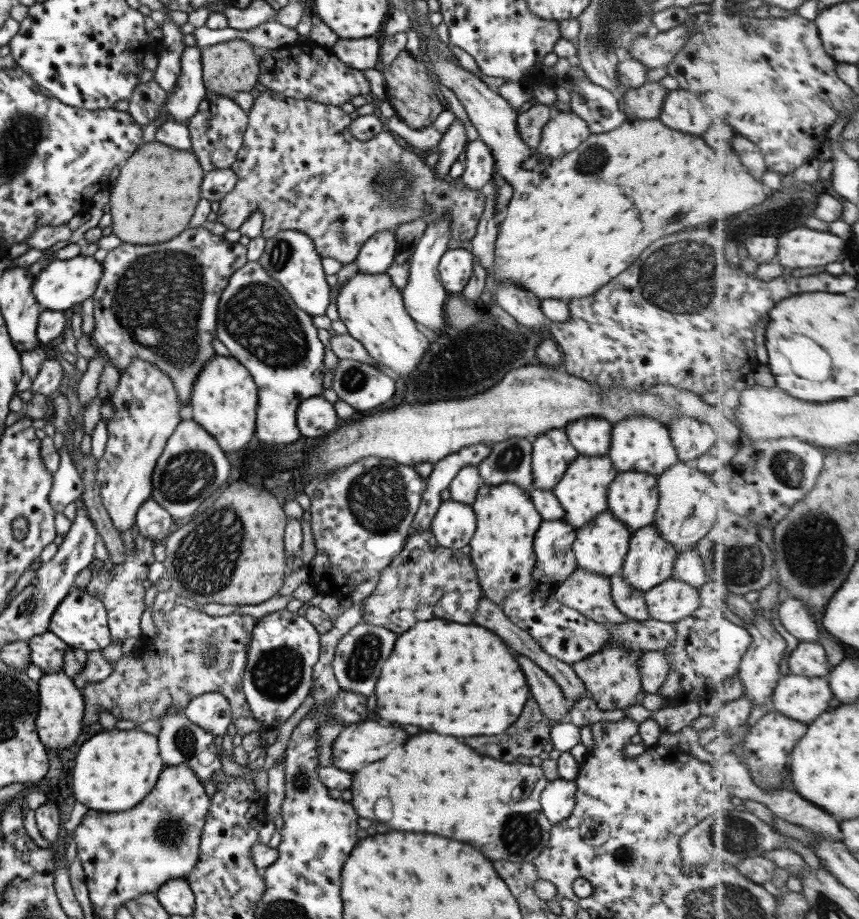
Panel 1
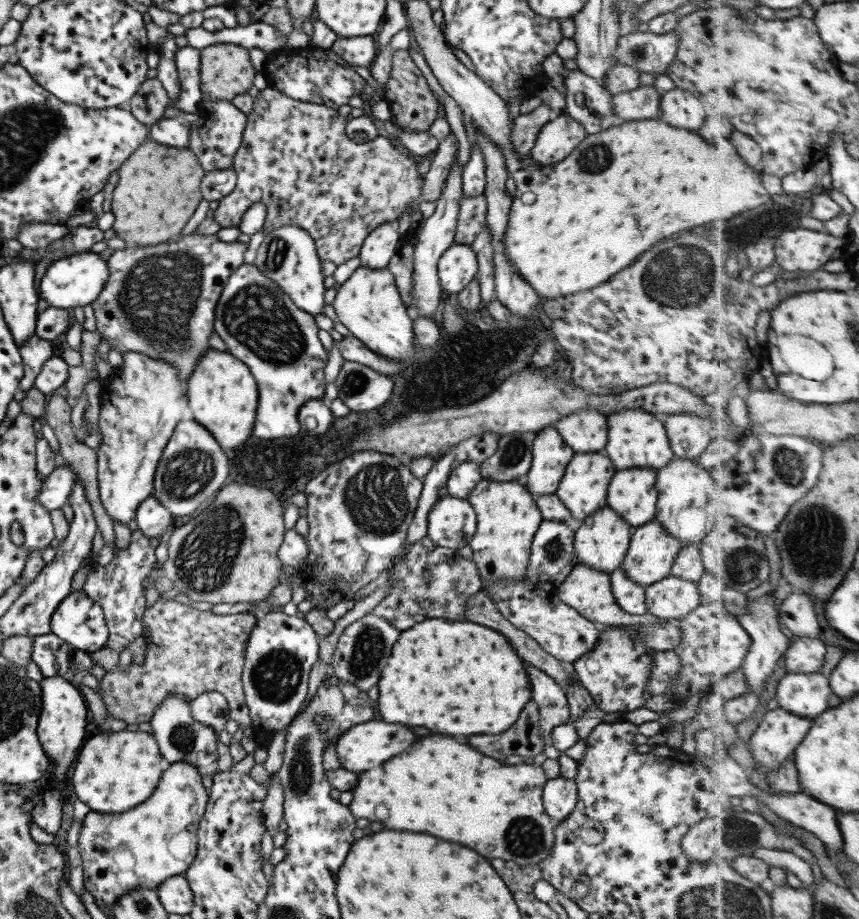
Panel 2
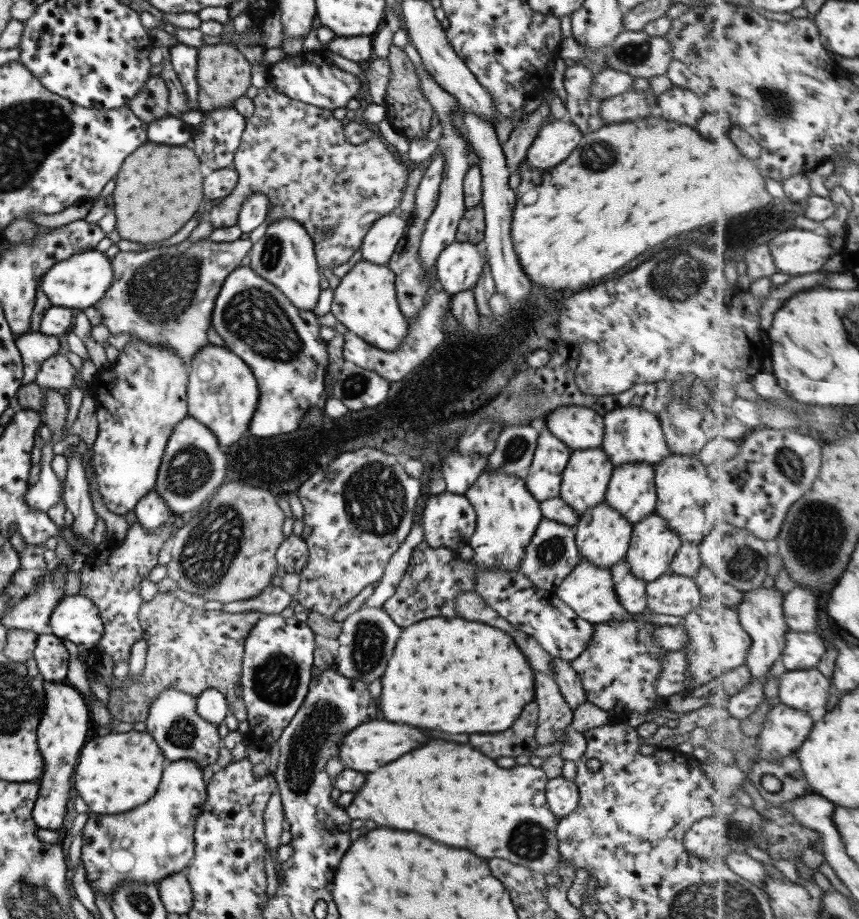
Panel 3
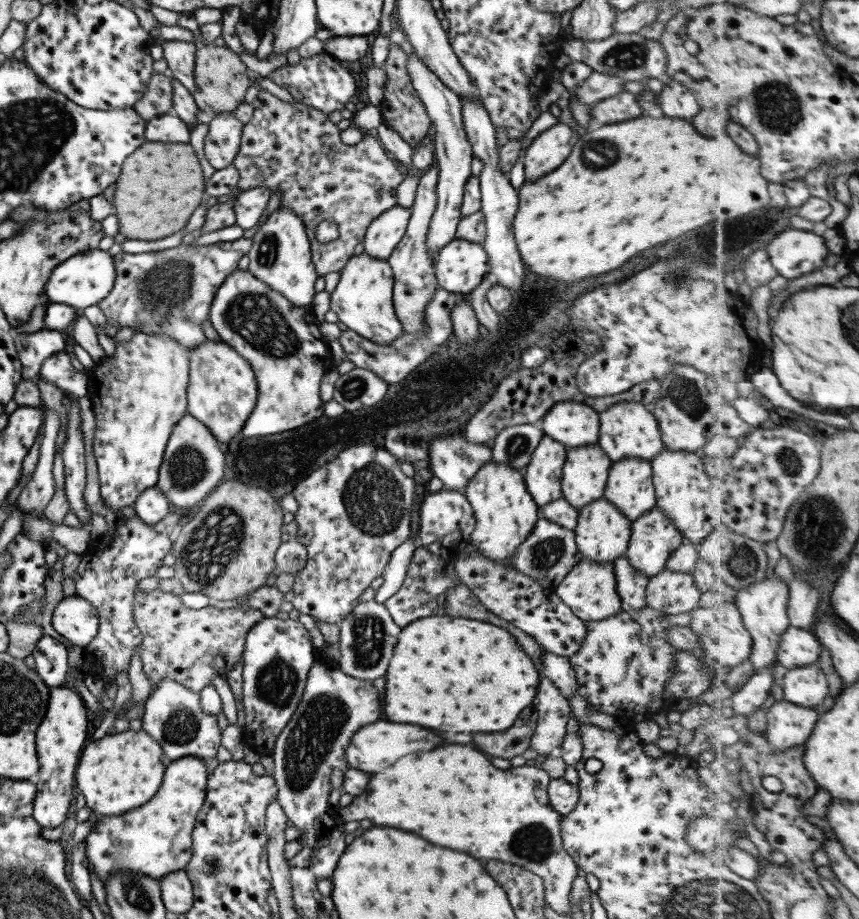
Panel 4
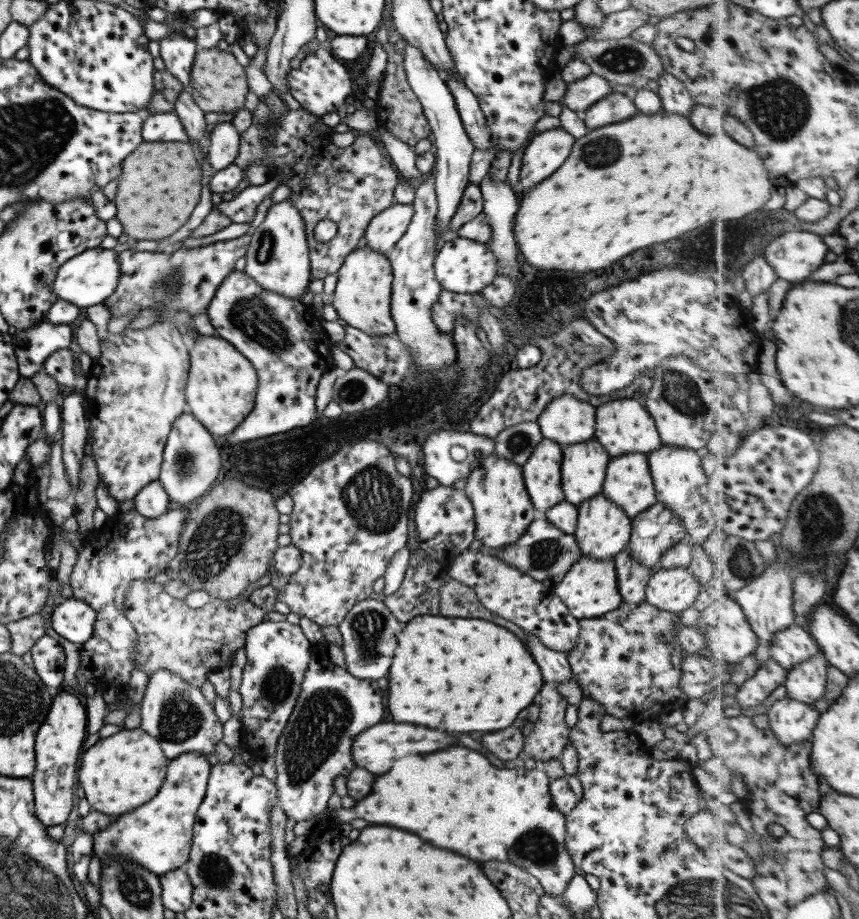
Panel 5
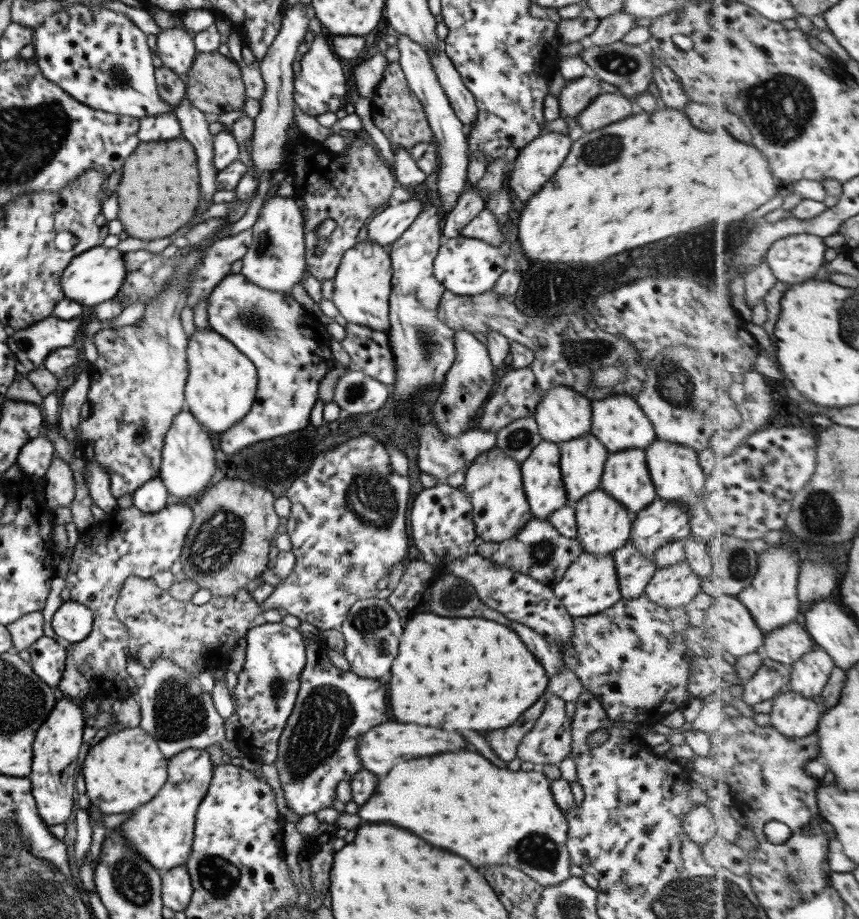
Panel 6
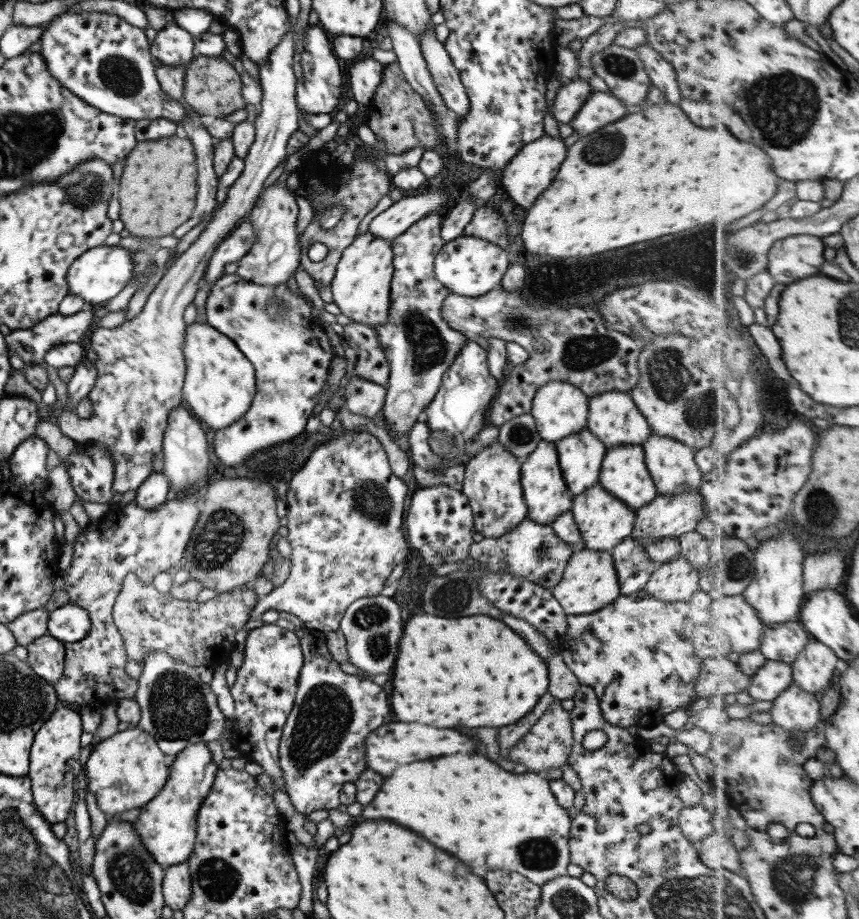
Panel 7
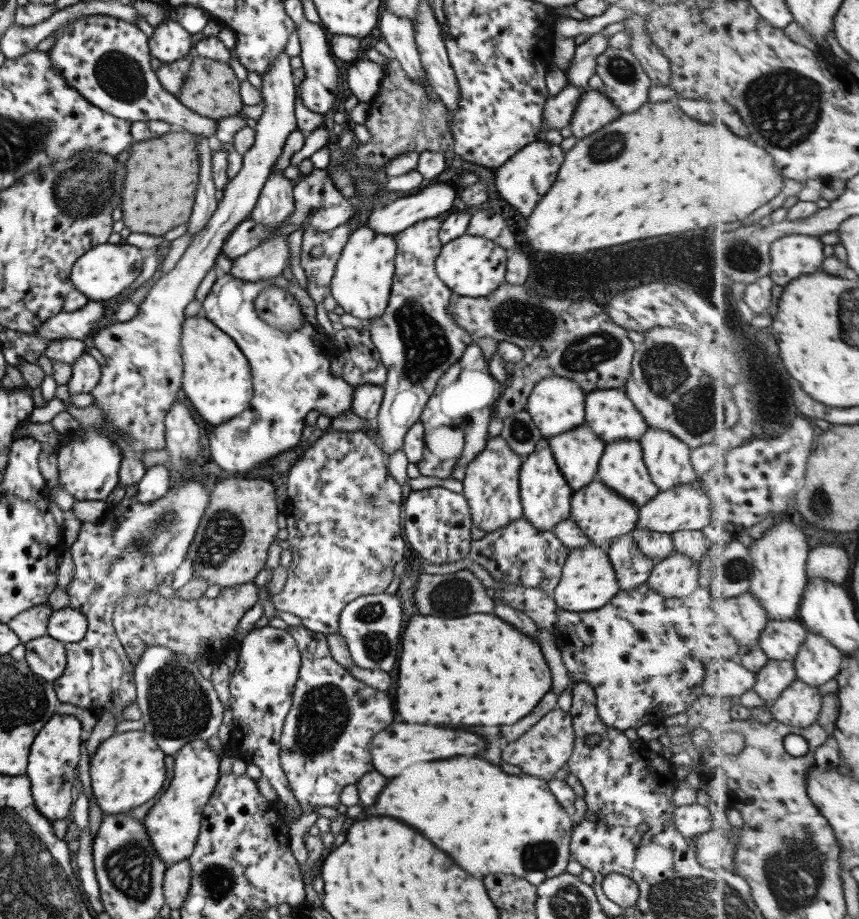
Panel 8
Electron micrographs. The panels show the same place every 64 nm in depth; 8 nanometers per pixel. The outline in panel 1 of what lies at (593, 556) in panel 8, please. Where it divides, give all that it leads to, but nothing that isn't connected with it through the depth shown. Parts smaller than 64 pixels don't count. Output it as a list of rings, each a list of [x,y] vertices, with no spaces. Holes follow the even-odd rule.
[[[577,566],[554,590],[553,596],[563,606],[599,624],[608,626],[630,620],[613,605],[608,577]]]

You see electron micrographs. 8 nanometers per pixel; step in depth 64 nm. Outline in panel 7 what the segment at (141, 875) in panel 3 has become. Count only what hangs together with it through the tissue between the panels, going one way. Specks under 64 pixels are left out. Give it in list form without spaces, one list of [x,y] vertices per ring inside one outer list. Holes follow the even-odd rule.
[[[195,743],[183,747],[171,758],[169,780],[161,788],[159,796],[155,796],[151,800],[151,804],[143,806],[139,818],[135,820],[135,823],[131,823],[139,842],[161,868],[186,862],[193,850],[197,812],[208,795],[217,769],[218,766],[213,763],[205,743]]]

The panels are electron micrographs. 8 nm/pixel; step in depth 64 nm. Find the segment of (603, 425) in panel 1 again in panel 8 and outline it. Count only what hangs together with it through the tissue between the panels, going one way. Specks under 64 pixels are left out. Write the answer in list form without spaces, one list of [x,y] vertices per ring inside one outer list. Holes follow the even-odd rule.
[[[551,375],[538,380],[537,384],[532,386],[524,409],[529,413],[530,419],[539,429],[543,438],[547,438],[584,424],[584,400],[584,393],[575,382]]]

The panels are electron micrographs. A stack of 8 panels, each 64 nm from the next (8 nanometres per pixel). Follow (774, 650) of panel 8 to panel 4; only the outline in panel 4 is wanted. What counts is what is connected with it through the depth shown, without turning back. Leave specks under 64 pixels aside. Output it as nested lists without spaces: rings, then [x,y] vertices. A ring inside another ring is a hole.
[[[790,627],[782,636],[777,662],[792,672],[794,668],[819,662],[824,650],[813,630]]]

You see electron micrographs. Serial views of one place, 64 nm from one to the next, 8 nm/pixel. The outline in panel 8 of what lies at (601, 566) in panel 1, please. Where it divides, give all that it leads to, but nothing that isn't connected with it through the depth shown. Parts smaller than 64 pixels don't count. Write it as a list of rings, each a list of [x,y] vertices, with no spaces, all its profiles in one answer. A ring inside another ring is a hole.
[[[594,479],[570,496],[570,517],[590,540],[589,546],[606,548],[610,542],[621,535],[629,534],[635,527],[638,517],[637,507],[620,497],[601,481]]]

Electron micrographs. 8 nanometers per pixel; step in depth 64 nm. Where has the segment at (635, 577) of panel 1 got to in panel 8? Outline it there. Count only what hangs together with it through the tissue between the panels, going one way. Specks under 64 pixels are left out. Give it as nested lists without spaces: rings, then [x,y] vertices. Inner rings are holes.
[[[699,480],[674,486],[669,490],[658,490],[651,500],[637,509],[637,514],[635,527],[668,535],[677,531],[700,531],[711,524],[710,500]]]

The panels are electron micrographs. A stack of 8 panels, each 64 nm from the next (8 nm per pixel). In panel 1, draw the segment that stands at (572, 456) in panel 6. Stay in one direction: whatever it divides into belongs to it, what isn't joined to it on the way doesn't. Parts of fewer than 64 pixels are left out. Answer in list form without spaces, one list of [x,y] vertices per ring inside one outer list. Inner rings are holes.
[[[578,455],[576,460],[569,464],[559,482],[551,490],[564,512],[563,520],[573,526],[574,529],[578,529],[587,520],[607,510],[606,490],[615,475],[616,472],[606,456]]]

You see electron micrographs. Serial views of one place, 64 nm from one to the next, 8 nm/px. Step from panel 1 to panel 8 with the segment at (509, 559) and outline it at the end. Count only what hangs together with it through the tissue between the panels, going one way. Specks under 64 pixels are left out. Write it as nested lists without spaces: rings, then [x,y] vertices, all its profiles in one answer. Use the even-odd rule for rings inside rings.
[[[499,435],[487,439],[483,450],[465,466],[461,480],[462,497],[467,501],[472,526],[485,533],[497,531],[512,520],[522,518],[518,473],[523,459]]]

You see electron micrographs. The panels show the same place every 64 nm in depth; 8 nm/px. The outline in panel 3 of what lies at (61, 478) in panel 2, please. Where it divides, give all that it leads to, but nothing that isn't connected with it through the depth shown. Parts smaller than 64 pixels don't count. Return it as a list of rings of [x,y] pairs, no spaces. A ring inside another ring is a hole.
[[[51,441],[44,442],[40,450],[39,465],[41,465],[41,470],[37,474],[37,480],[30,485],[24,496],[26,505],[39,511],[46,511],[59,500],[59,496],[62,497],[62,484],[51,468],[52,459],[55,457],[51,445]]]

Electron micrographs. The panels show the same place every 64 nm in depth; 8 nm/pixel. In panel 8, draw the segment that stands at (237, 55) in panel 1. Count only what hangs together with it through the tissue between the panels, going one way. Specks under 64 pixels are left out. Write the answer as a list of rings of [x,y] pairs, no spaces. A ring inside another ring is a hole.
[[[195,56],[189,65],[189,72],[186,73],[175,95],[176,99],[189,110],[217,121],[219,118],[237,115],[241,110],[243,104],[239,99],[239,83],[228,64]]]

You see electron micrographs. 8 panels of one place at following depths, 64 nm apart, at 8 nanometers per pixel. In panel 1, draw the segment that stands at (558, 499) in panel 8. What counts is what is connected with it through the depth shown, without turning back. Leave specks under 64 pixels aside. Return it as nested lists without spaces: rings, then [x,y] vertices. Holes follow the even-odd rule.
[[[562,428],[532,438],[530,468],[534,488],[551,491],[578,455]]]

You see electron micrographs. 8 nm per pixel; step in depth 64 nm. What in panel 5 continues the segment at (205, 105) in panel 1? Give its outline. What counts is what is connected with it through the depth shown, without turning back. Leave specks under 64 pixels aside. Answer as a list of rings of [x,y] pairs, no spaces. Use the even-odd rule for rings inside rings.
[[[231,121],[217,123],[215,124],[215,128],[209,132],[208,135],[210,140],[207,158],[209,166],[211,166],[214,171],[218,171],[233,163],[235,157],[238,155],[238,144],[240,139],[240,135],[235,131],[233,123],[231,123]]]

